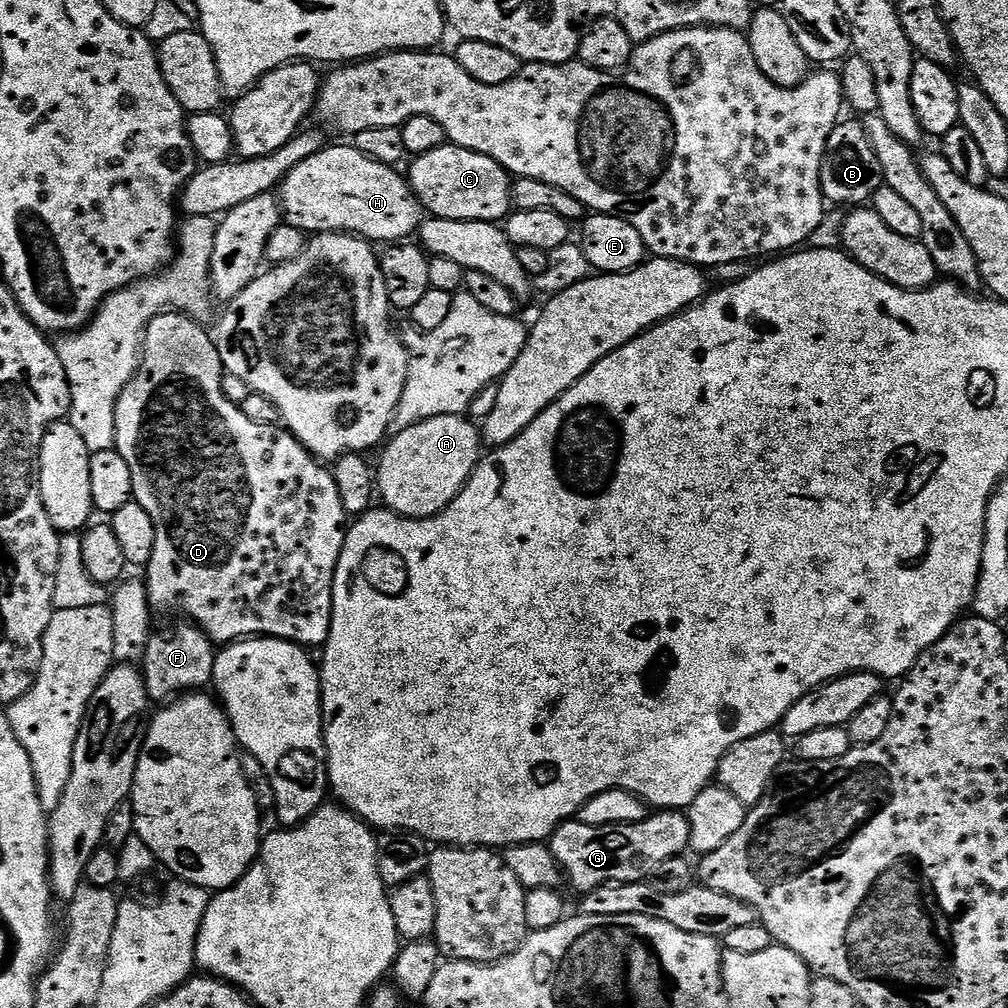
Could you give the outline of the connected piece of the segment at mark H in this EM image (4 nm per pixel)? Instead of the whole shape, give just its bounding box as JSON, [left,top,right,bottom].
[278,143,426,242]

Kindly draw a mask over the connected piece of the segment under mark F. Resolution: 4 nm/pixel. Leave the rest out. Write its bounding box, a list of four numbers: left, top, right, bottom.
[142,622,217,702]

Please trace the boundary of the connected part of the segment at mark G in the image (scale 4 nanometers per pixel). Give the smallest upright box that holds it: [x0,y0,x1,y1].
[550,809,689,894]

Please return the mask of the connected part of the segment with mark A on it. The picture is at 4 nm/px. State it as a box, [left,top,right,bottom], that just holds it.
[374,414,482,520]

